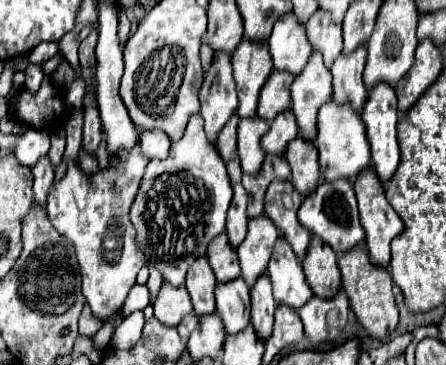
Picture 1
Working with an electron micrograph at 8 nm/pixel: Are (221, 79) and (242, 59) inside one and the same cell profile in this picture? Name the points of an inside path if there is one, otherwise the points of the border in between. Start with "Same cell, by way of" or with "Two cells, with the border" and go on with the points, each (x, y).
Two cells, with the border (231, 56), (232, 74), (236, 83), (236, 92), (238, 95), (238, 111), (236, 112), (237, 115)

